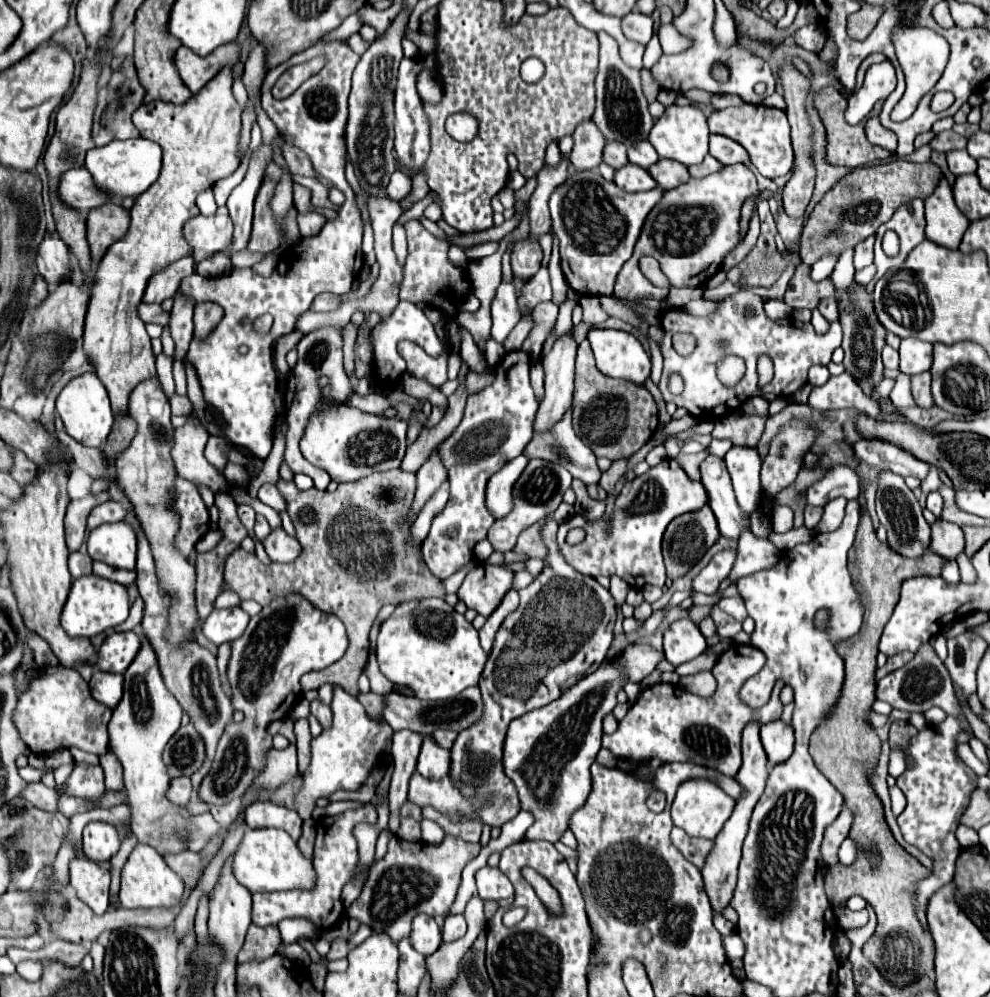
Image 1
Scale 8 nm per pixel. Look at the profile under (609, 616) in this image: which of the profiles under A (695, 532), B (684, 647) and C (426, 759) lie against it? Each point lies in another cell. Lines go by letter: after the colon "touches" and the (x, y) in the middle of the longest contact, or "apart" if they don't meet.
A: apart
B: apart
C: touches (450, 761)

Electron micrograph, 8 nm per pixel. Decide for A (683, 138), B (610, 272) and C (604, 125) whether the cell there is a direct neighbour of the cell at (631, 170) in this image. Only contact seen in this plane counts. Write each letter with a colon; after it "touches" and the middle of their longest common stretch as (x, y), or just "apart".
A: apart
B: touches (631, 192)
C: apart

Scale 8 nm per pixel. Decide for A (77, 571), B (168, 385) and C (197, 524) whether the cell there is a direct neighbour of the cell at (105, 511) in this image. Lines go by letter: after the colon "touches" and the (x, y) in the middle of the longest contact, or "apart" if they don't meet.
A: apart
B: apart
C: apart

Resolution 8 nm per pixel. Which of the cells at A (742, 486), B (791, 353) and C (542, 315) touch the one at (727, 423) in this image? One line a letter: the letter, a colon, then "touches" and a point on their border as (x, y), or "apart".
A: touches (745, 446)
B: touches (723, 415)
C: apart

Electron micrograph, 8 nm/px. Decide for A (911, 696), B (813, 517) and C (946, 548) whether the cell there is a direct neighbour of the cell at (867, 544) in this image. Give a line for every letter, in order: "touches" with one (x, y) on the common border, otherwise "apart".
A: touches (875, 690)
B: apart
C: touches (938, 554)

